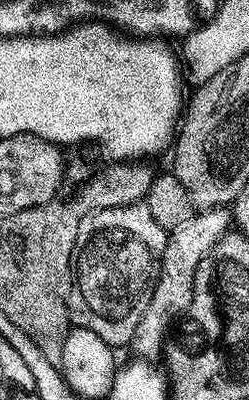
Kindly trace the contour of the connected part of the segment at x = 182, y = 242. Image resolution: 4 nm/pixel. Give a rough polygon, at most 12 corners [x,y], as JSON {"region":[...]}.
{"region":[[223,206],[170,231],[130,343],[161,357],[188,309],[202,256],[226,233]]}

